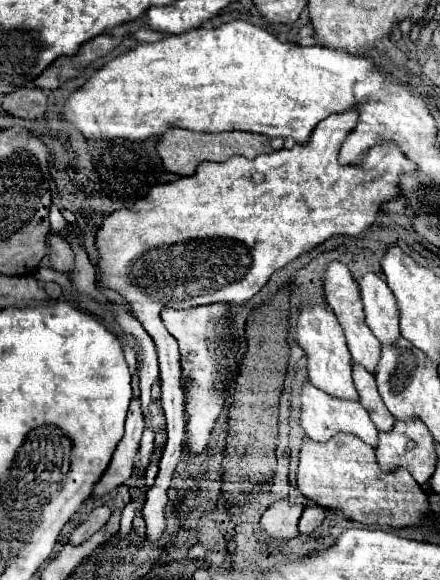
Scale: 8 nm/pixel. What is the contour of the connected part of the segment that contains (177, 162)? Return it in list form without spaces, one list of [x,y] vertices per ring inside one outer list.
[[[170,130],[158,142],[158,154],[168,172],[178,176],[192,176],[200,162],[224,162],[240,154],[246,158],[256,158],[258,154],[270,154],[284,148],[284,138],[268,138],[252,132],[220,132],[220,134],[200,134],[188,130]]]

